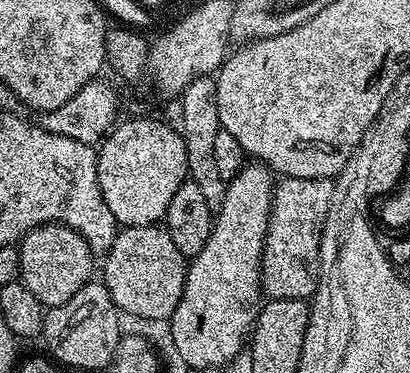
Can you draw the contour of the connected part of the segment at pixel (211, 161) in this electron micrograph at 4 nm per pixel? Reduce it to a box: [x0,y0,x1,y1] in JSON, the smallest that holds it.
[180,76,227,215]

